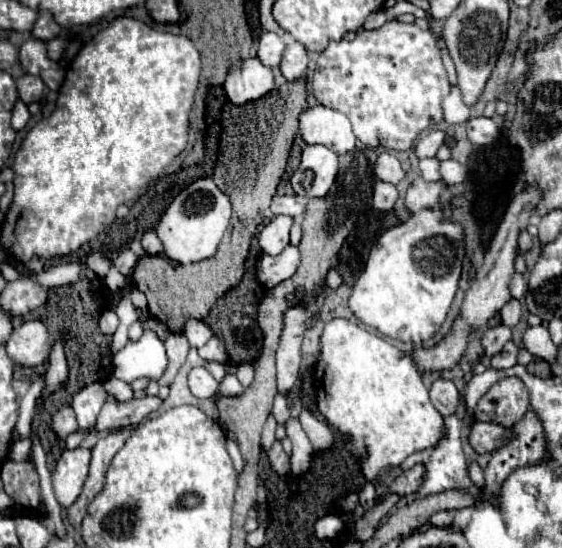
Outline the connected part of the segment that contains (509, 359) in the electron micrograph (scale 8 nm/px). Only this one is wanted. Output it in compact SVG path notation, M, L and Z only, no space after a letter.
M509 341L497 355L491 357L491 367L493 369L509 369L509 367L513 367L517 363L517 351L519 351L519 347L513 341Z

